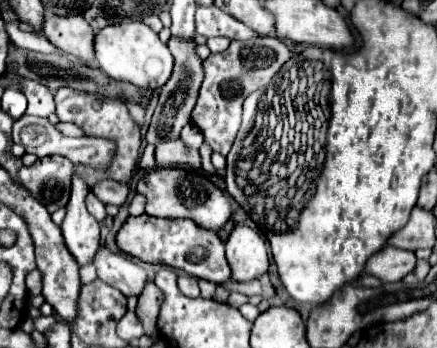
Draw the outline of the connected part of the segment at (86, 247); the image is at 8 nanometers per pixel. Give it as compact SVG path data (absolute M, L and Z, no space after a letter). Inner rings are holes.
M74 172L72 174L72 192L70 192L70 200L66 204L66 218L60 228L62 228L62 236L64 236L64 242L70 250L70 254L74 254L74 258L80 266L88 264L90 258L100 248L98 222L88 214L86 204L84 204L88 192L90 192L90 188L86 186L84 178L78 172Z

